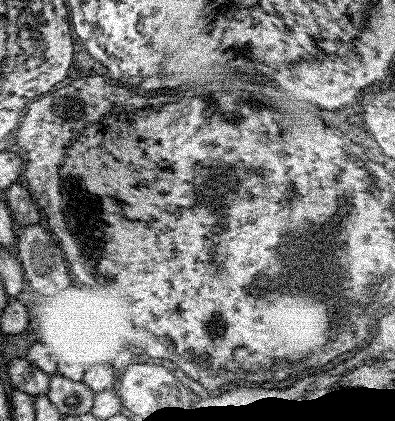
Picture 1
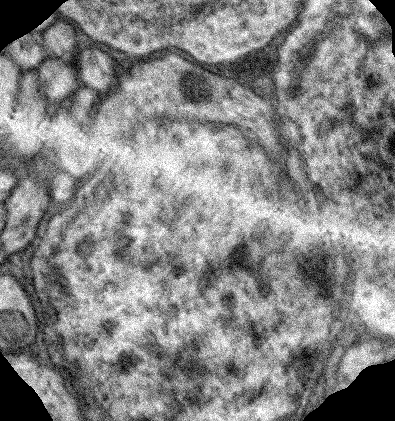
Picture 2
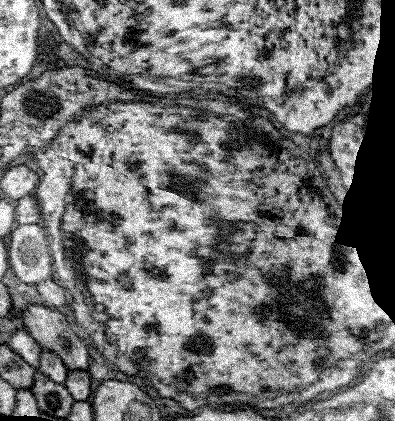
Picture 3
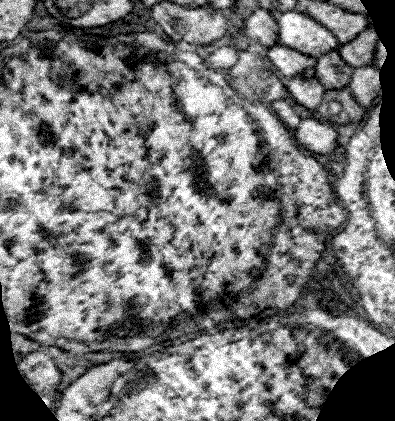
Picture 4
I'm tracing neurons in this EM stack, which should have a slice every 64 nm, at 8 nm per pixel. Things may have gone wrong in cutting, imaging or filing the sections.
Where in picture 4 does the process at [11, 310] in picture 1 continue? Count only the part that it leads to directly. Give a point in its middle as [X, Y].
[260, 27]

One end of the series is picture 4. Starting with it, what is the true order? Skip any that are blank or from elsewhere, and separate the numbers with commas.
4, 2, 3, 1

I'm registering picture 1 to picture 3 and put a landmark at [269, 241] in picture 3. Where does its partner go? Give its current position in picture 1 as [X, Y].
[265, 207]

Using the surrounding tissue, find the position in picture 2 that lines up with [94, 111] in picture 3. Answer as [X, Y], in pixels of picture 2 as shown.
[235, 137]

